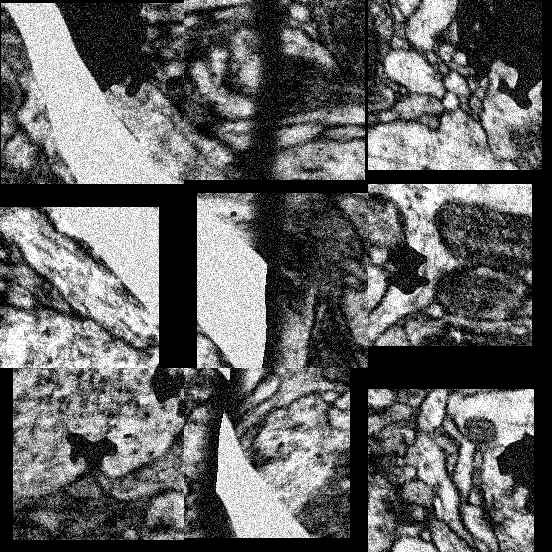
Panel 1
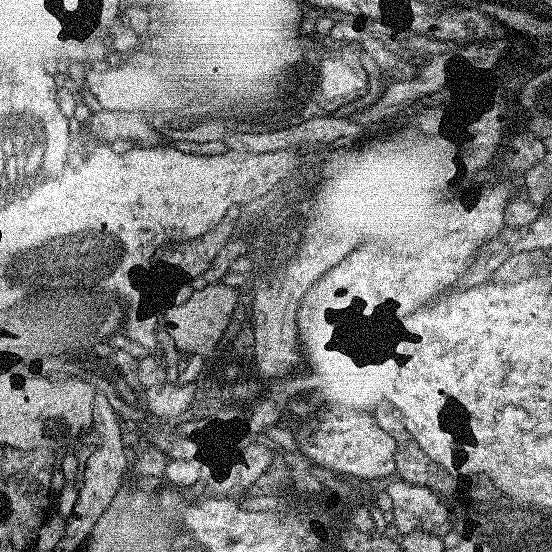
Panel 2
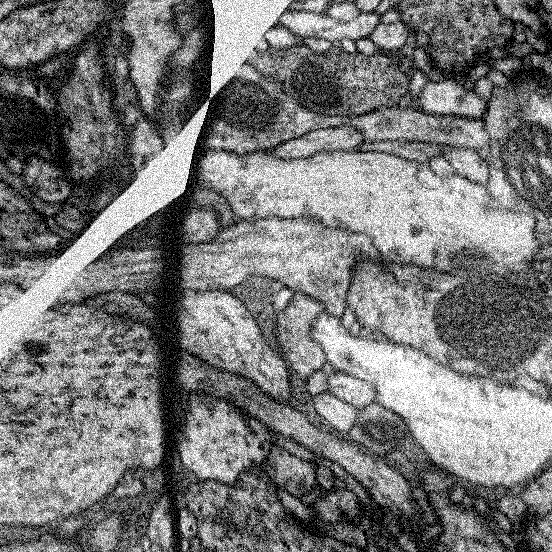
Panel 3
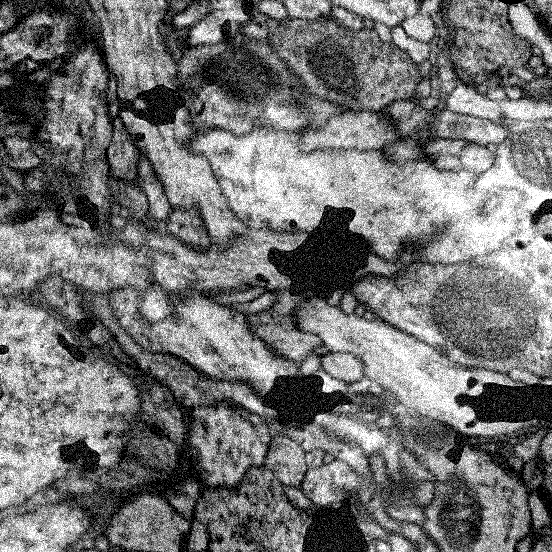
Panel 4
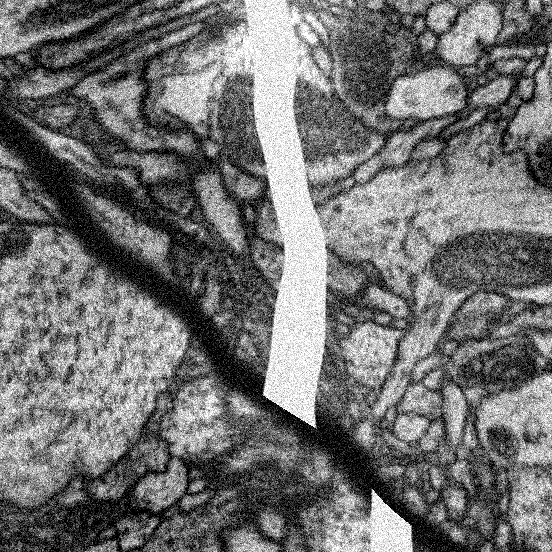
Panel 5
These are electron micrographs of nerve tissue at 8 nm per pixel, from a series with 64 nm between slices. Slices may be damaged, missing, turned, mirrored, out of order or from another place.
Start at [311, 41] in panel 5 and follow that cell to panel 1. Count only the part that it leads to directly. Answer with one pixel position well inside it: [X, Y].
[302, 14]

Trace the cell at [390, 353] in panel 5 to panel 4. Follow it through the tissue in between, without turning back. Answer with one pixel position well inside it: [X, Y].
[276, 327]

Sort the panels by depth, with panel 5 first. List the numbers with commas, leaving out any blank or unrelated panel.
5, 1, 2, 3, 4

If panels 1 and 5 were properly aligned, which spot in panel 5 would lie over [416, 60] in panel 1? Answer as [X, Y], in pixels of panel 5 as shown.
[445, 78]

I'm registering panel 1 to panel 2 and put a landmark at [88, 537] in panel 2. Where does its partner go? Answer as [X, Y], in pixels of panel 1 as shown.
[444, 521]

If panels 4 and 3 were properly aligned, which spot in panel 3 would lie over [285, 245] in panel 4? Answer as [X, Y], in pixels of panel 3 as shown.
[298, 235]

